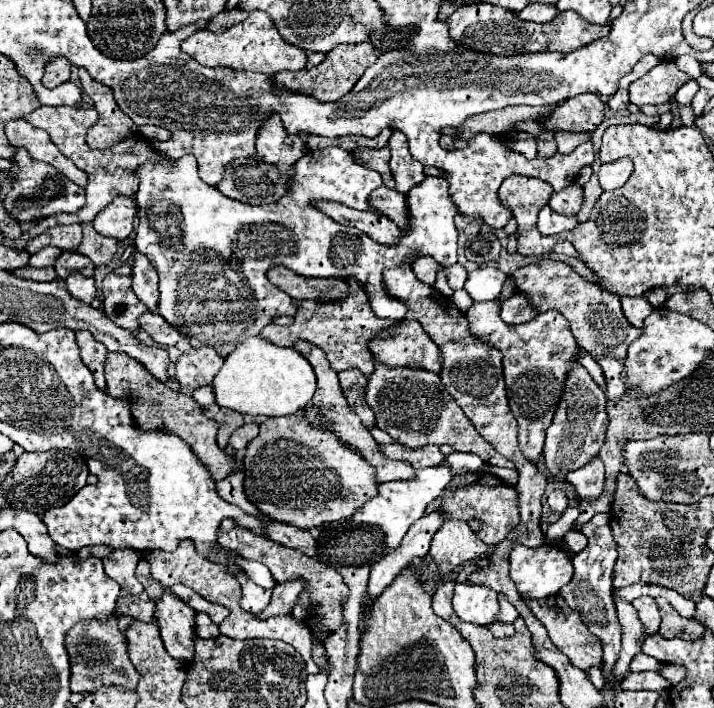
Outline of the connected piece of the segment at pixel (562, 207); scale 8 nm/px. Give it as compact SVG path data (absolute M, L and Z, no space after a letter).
M573 182L571 186L565 186L563 190L553 192L549 206L559 214L571 216L571 214L579 212L579 208L581 208L581 194L583 194L583 188L577 182Z

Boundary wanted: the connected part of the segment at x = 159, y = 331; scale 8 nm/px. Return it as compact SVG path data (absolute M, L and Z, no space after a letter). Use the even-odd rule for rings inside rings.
M143 312L139 316L139 326L143 326L143 330L157 342L157 344L169 344L175 346L181 338L181 334L177 332L177 328L173 328L163 316L153 314L153 312Z

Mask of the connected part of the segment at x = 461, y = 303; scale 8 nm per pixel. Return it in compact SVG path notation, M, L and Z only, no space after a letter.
M463 288L455 290L455 292L453 292L453 296L451 296L451 300L453 300L453 304L455 304L461 312L465 312L465 310L473 304L473 300L469 298L469 294L467 294Z

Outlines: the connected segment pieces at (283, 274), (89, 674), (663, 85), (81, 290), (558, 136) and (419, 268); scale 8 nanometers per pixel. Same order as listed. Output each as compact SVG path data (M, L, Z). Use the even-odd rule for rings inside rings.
M273 266L267 272L271 284L287 292L295 300L339 300L347 294L347 284L343 278L307 278L291 272L285 266Z
M111 618L107 624L97 620L75 624L67 636L67 652L71 654L71 690L73 692L93 692L103 686L119 686L127 690L137 690L139 672L133 668L127 654L125 634L117 628L117 618Z
M663 60L659 66L651 68L643 78L635 80L629 88L629 98L637 106L663 104L677 92L681 84L689 80L689 74L681 72L673 60Z
M71 274L67 280L67 290L73 298L85 302L85 304L91 304L91 300L95 298L95 280L93 278L85 278L81 274Z
M555 132L555 142L557 142L557 150L561 154L569 154L573 152L579 144L587 142L589 136L587 134L577 134L577 132Z
M429 255L419 256L419 258L411 264L415 276L419 276L419 280L421 280L421 282L427 282L429 286L435 284L435 270L437 270L438 267L439 263Z

